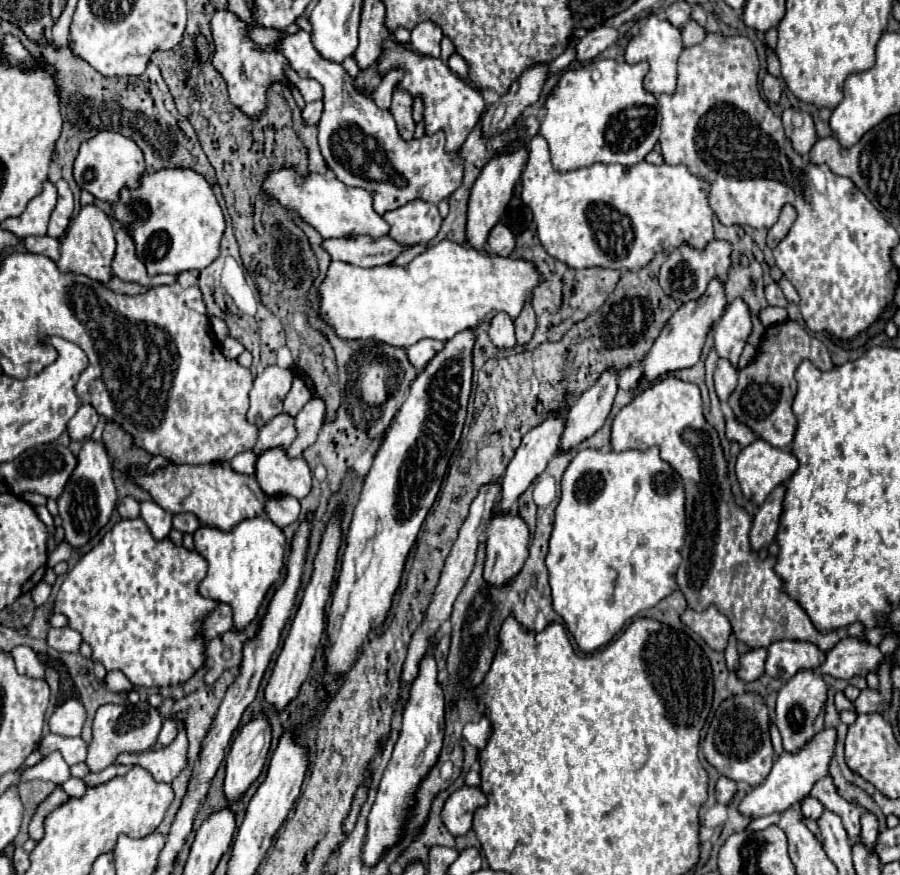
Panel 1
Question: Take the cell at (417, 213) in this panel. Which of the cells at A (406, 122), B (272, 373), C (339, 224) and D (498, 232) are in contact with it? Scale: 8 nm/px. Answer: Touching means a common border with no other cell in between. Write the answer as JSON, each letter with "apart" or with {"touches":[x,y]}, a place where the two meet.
{"A":"apart","B":"apart","C":{"touches":[387,224]},"D":"apart"}

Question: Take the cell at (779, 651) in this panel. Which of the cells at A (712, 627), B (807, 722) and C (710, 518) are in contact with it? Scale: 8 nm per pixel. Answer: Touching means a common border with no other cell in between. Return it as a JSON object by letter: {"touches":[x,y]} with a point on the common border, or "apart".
{"A":"apart","B":{"touches":[797,671]},"C":{"touches":[799,640]}}

